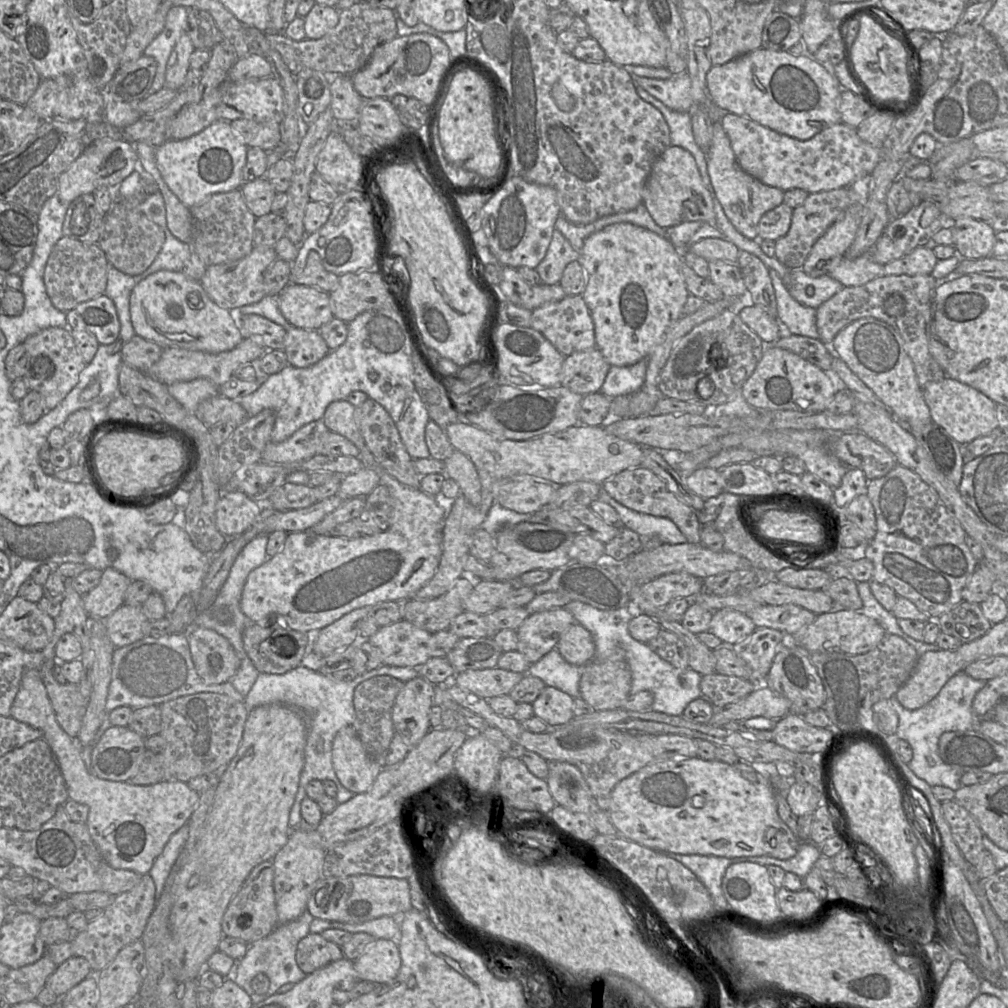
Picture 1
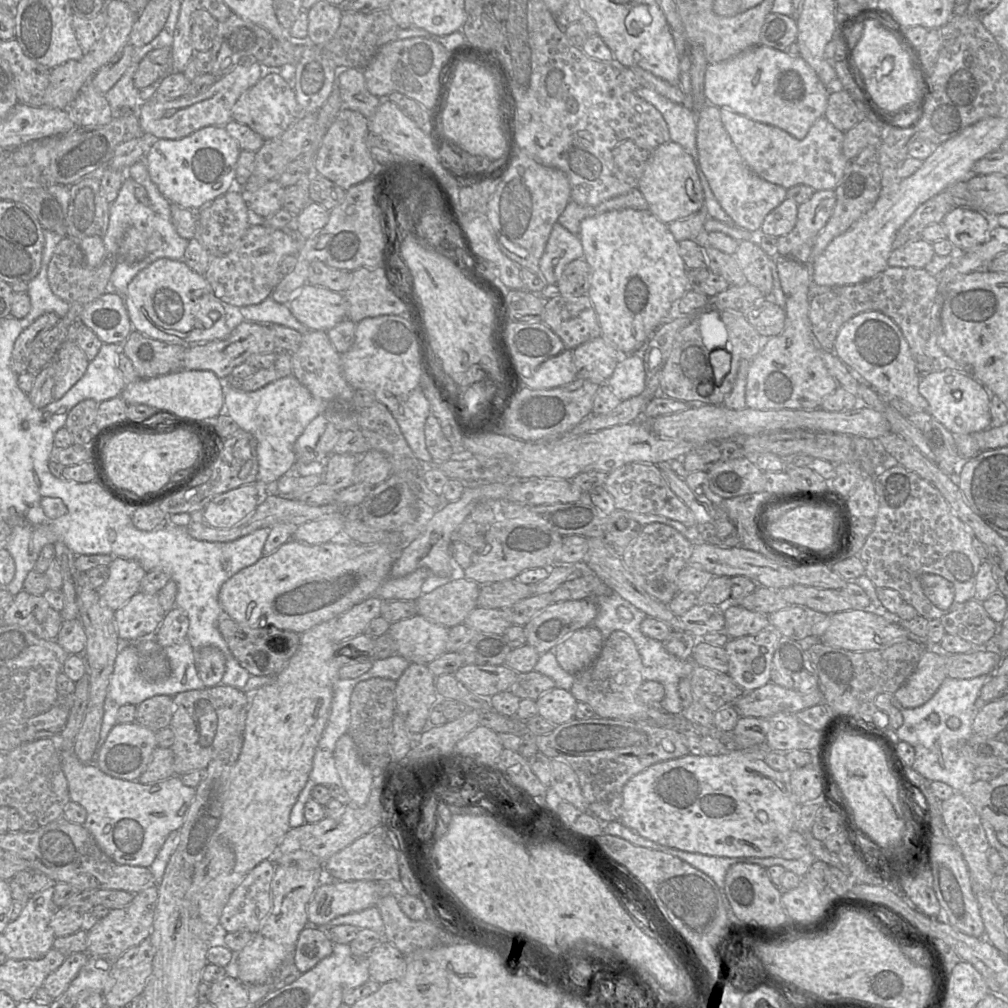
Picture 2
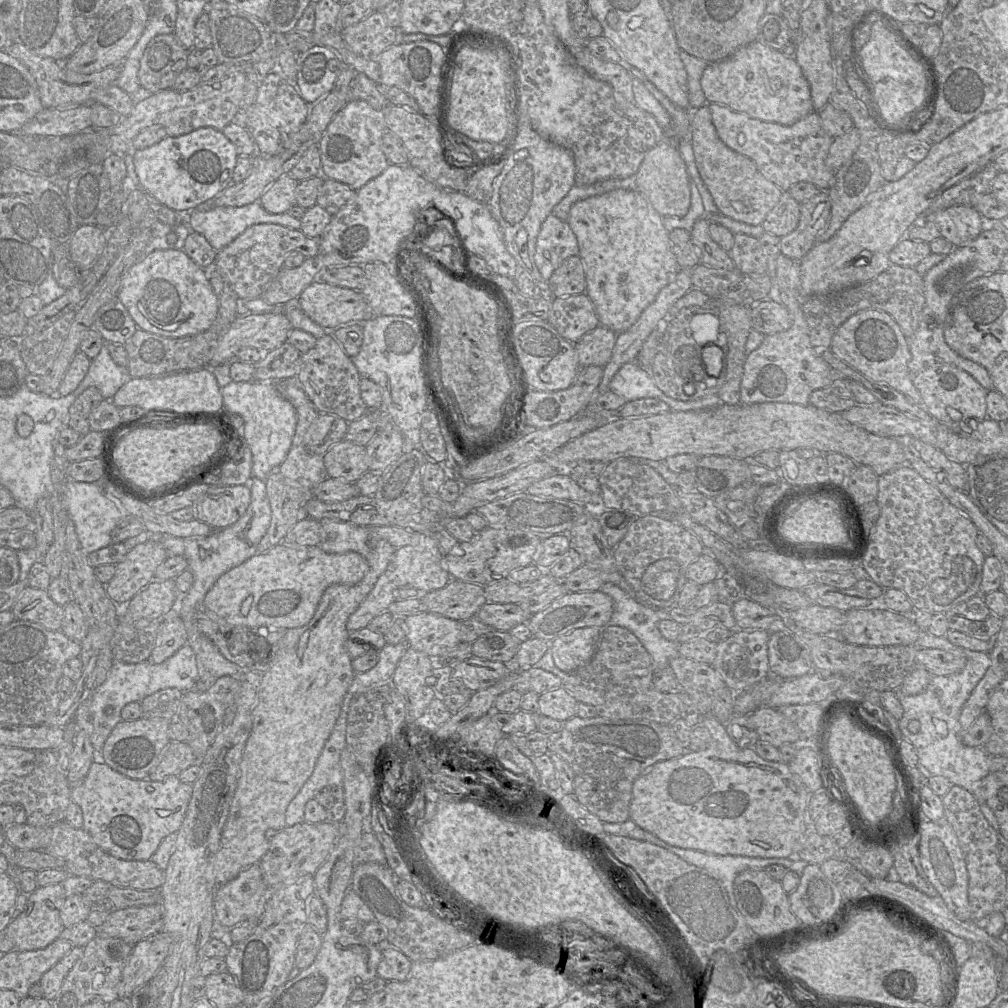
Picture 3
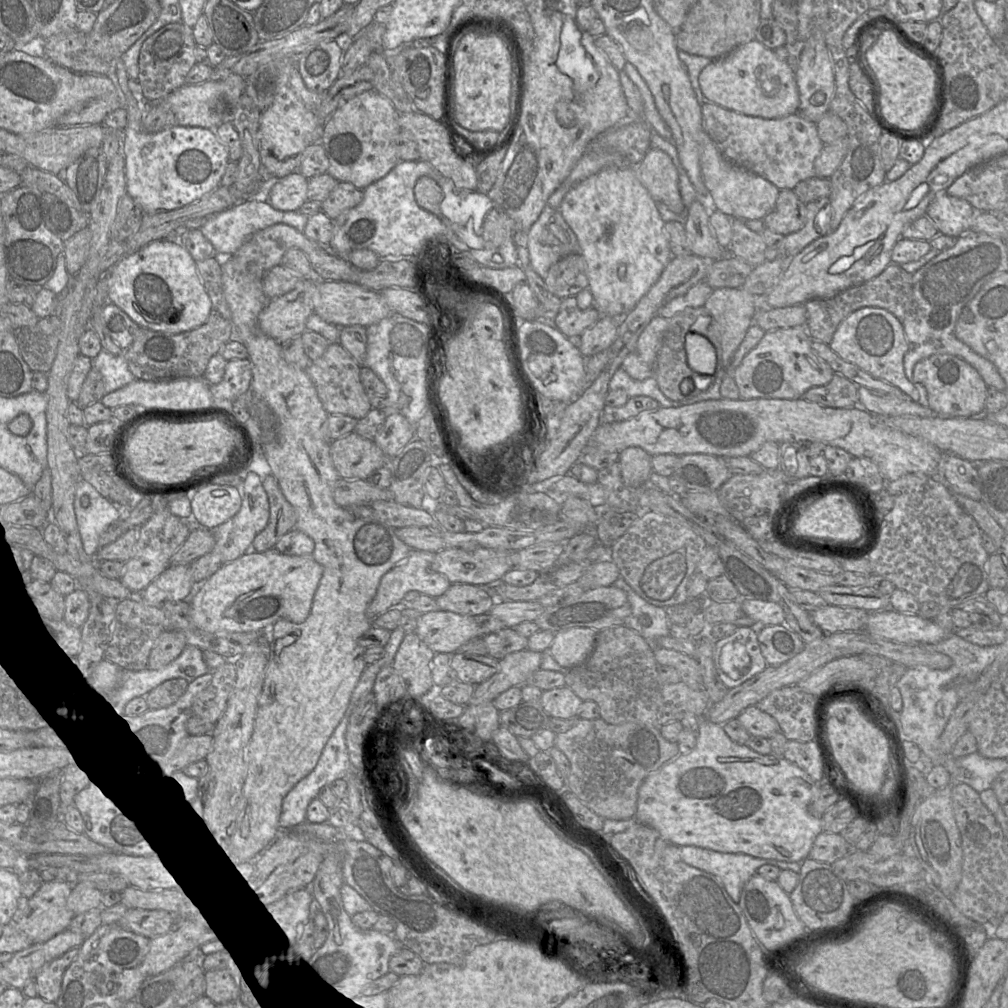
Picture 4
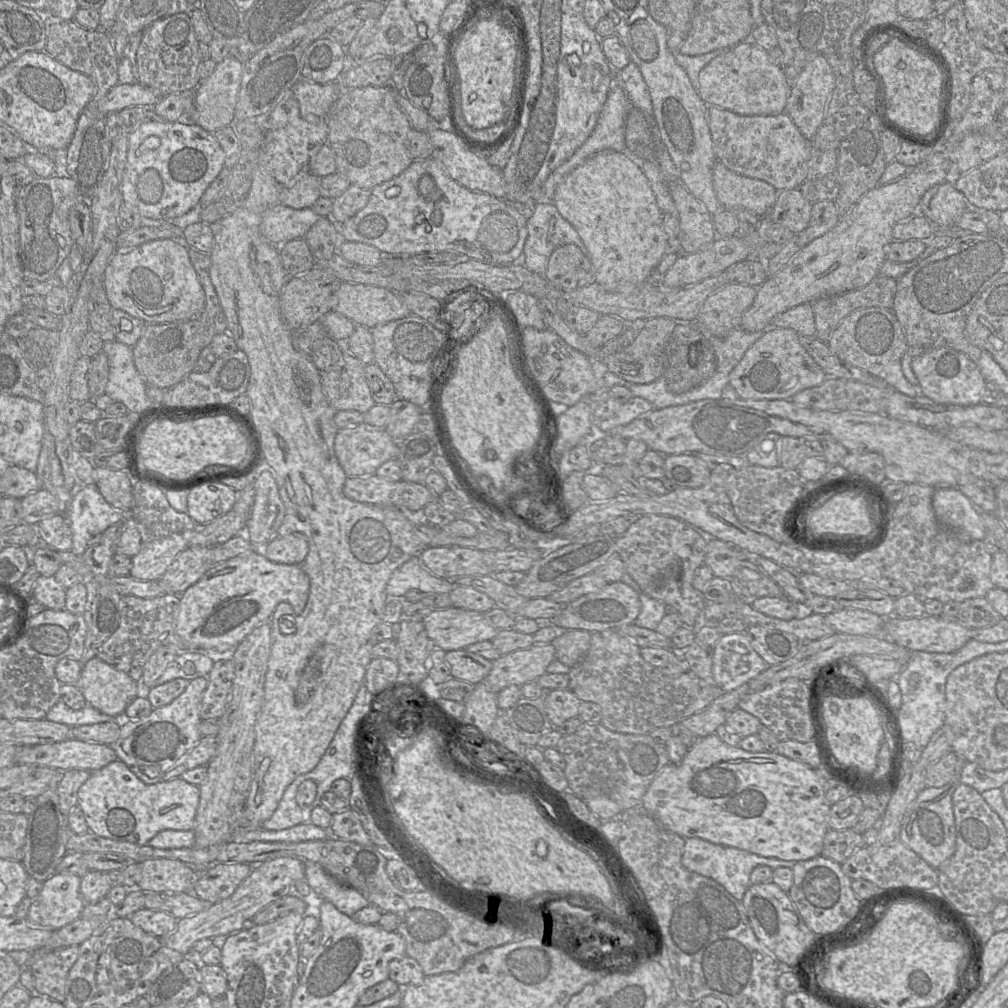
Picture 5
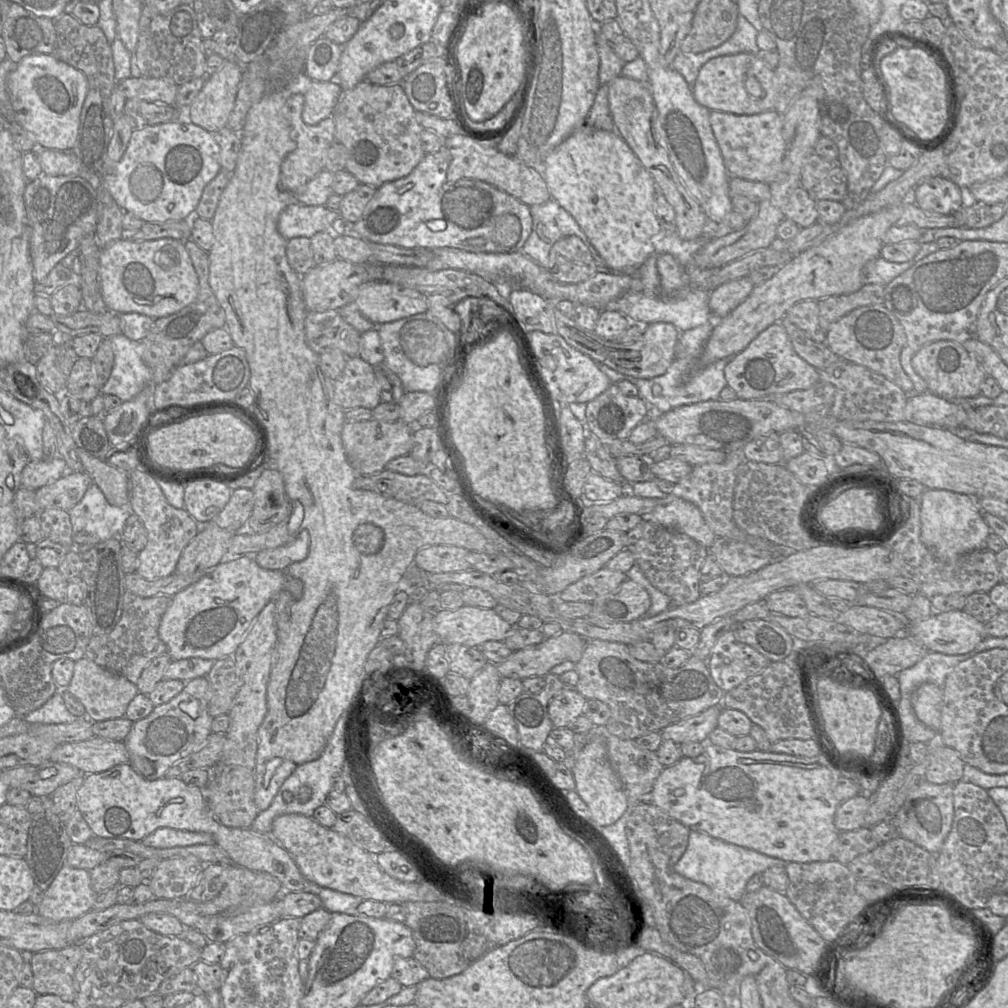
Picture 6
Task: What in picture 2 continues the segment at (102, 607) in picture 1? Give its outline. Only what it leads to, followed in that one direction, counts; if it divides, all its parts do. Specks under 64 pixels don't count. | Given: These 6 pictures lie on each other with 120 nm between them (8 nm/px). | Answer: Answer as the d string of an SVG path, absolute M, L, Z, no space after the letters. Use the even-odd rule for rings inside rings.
M122 557L114 558L108 568L109 577L97 592L105 605L116 611L140 592L141 581L147 572L137 561Z

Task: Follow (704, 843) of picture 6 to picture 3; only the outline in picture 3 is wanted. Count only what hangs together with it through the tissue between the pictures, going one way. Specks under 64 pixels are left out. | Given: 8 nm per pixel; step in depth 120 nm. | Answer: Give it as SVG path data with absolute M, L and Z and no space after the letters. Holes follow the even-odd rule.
M671 846L671 852L696 867L715 874L725 887L729 899L735 899L733 884L736 876L747 869L765 870L770 865L781 865L801 876L808 862L795 858L756 858L747 856L716 855Z

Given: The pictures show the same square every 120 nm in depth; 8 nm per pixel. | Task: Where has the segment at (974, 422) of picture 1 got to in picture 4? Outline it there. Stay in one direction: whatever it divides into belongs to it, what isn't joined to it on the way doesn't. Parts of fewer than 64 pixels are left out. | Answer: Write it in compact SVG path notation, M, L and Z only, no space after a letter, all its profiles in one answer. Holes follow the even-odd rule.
M935 354L914 366L913 383L921 384L927 392L928 407L934 415L953 418L970 418L985 413L988 386L968 362L950 354Z

